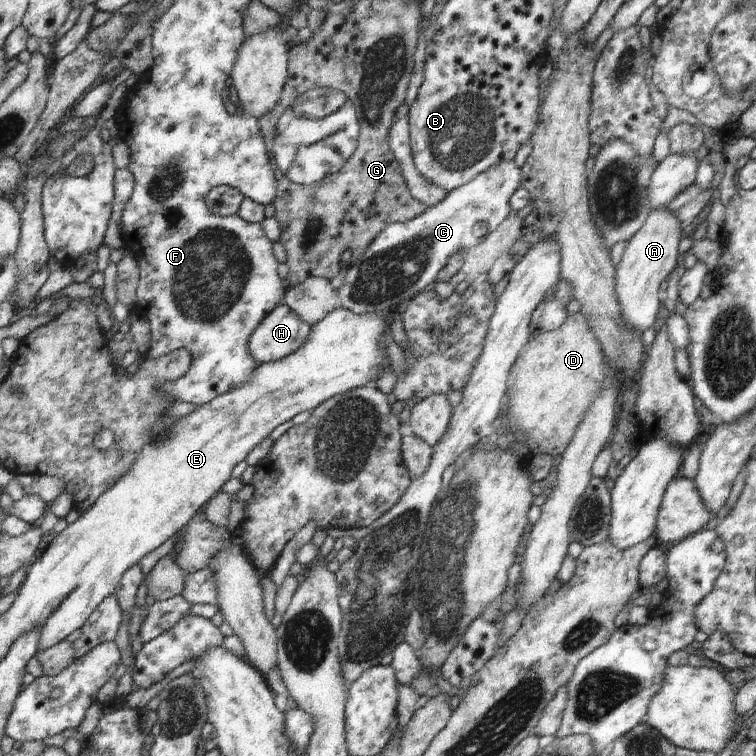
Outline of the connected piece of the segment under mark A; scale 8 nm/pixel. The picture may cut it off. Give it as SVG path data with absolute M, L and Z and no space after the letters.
M667 205L652 209L646 212L645 223L640 227L634 236L625 244L622 260L616 269L615 291L617 299L621 306L621 315L633 331L643 333L644 330L650 328L656 320L656 314L663 312L663 293L661 292L660 283L676 268L678 261L678 244L682 229L681 220L669 211Z

